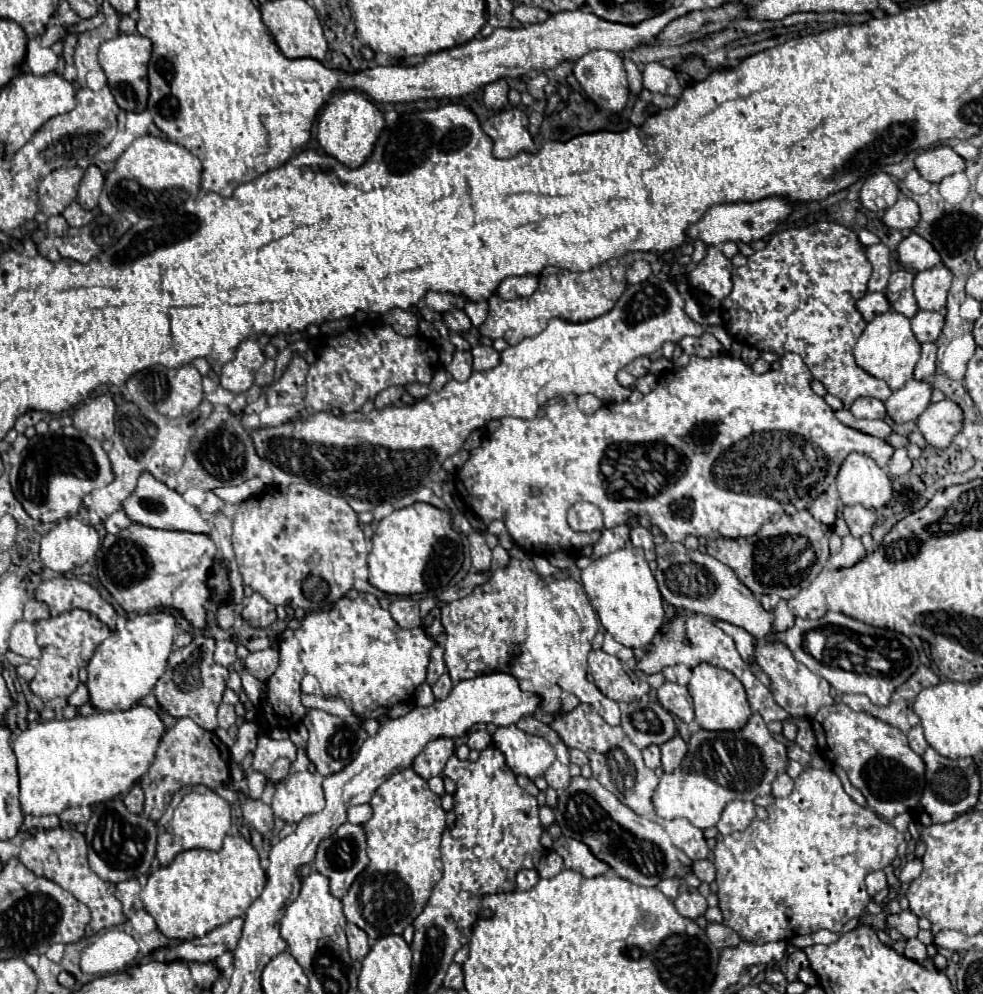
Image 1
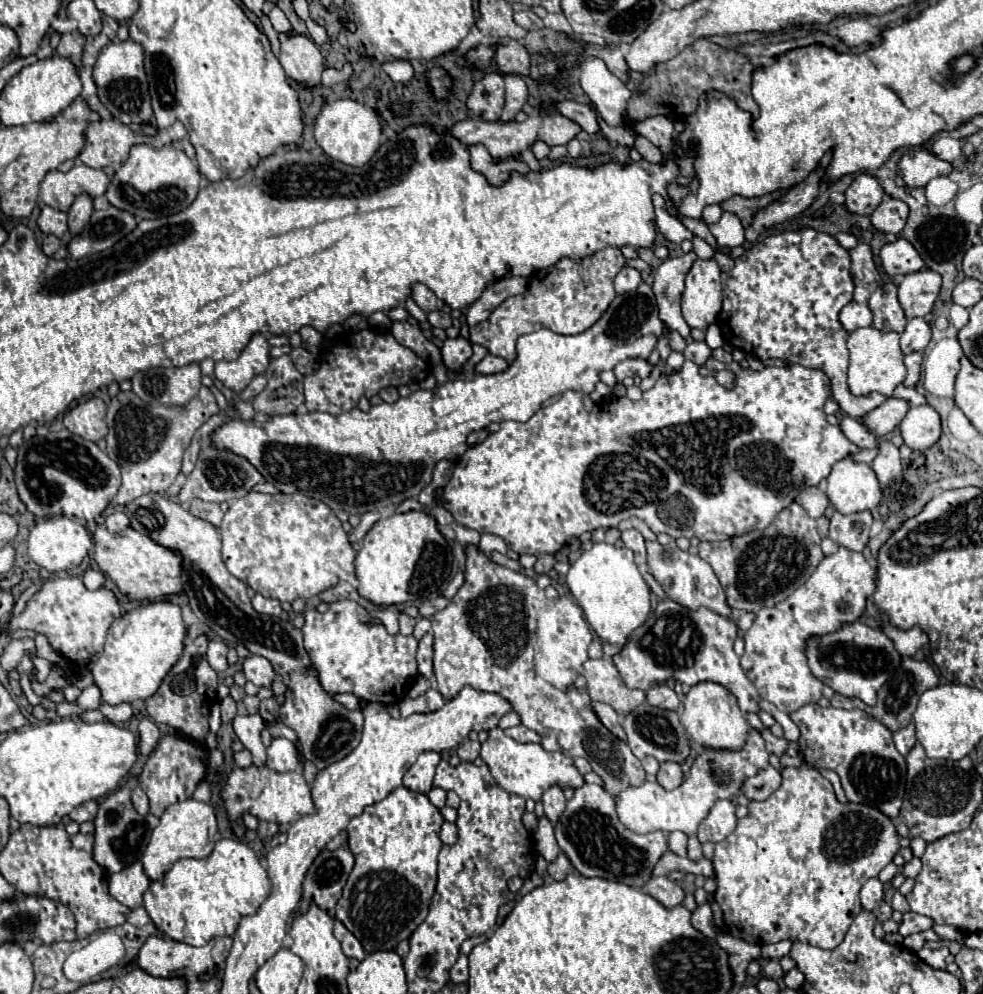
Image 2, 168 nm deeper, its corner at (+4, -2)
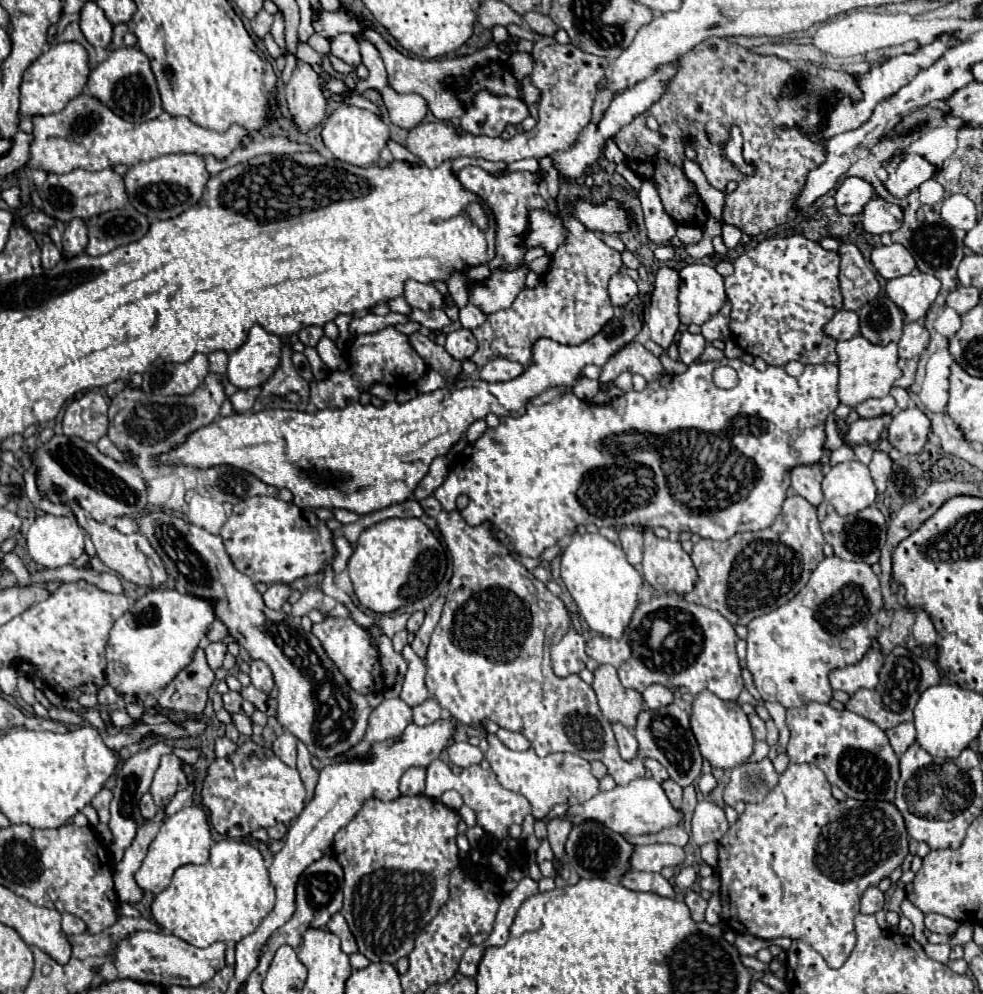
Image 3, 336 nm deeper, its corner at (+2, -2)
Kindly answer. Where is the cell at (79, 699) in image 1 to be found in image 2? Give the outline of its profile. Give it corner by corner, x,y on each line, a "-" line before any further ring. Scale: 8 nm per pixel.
95,684
87,686
87,688
83,690
83,694
79,696
77,704
79,704
83,710
95,710
95,708
99,708
99,704
101,704
101,692
99,692
99,688
97,688

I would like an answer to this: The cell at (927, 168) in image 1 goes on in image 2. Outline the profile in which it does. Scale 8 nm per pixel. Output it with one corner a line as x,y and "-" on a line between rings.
925,148
909,150
899,160
899,172
901,172
901,178
907,188
921,188
931,178
947,176
951,172
951,168
953,166
949,162
935,158

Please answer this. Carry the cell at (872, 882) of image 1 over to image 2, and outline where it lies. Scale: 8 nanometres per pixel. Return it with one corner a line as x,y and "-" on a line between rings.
871,878
861,888
861,906
865,910
877,910
883,902
883,884
879,878

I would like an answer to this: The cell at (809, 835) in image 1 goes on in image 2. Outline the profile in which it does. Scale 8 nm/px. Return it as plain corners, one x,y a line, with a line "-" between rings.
811,766
783,768
781,776
783,776
783,782
781,782
779,790
775,790
763,802
749,802
749,814
745,818
737,820
737,828
731,832
731,836
727,836
725,840
715,844
715,856
713,856
713,868
715,868
715,880
717,880
715,902
721,906
723,918
725,918
725,926
727,926
729,934
735,936
735,938
741,938
741,940
753,942
753,944
771,944
771,942
781,942
781,940
795,942
795,940
799,940
799,942
807,942
811,946
819,946
819,948
831,950
837,944
843,942
843,936
847,934
847,928
851,926
855,916
861,912
861,902
859,902
861,886
869,878
877,876
881,872
881,868
891,864
893,856
899,852
899,848
901,848
899,846
899,834
895,830
893,820
887,818
877,808
871,808
867,804
855,804
855,802
849,802
849,806
841,804
835,798
831,782
827,778
823,778
821,772
811,768

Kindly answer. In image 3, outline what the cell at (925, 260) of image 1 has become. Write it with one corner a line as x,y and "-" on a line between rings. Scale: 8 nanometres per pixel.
891,244
891,246
879,246
871,252
871,262
879,276
885,280
911,274
917,264
913,260
913,254
903,244

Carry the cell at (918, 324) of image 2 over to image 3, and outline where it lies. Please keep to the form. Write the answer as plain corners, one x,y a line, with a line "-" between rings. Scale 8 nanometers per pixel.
905,324
903,336
899,340
899,358
919,358
929,344
929,332
923,324

